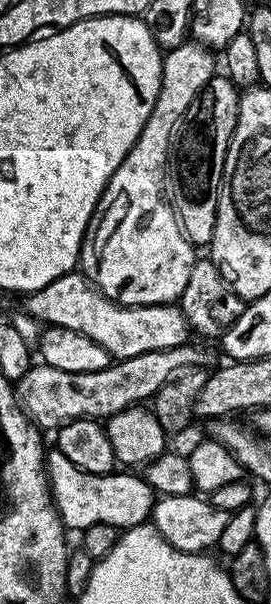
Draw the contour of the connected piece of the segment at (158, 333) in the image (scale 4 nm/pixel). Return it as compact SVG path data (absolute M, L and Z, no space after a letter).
M80 271L63 274L59 279L47 283L47 287L28 294L24 301L24 312L38 323L49 327L58 325L87 339L95 339L95 343L109 352L110 358L118 361L143 355L147 351L179 347L191 337L187 319L176 304L121 305L102 295Z

